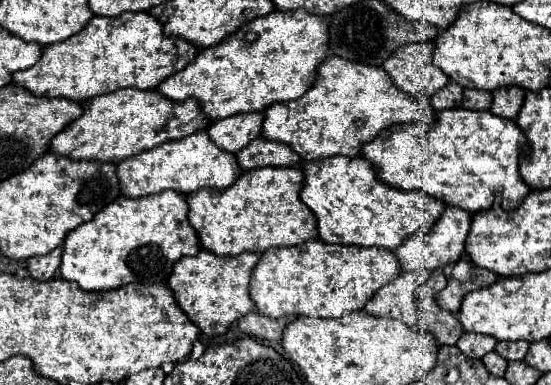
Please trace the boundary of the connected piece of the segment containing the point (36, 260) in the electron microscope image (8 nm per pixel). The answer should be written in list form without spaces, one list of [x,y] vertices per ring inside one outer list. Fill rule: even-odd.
[[[55,248],[45,256],[31,256],[27,260],[27,270],[35,280],[51,280],[59,268],[59,262],[61,262],[61,248]]]

